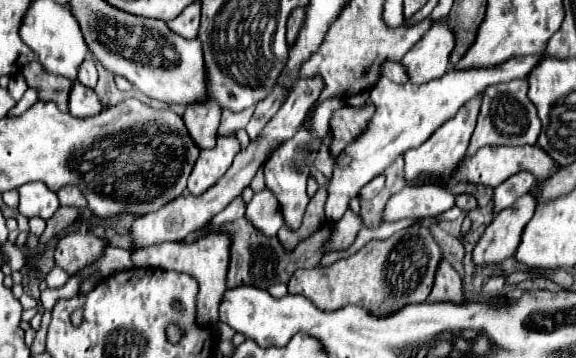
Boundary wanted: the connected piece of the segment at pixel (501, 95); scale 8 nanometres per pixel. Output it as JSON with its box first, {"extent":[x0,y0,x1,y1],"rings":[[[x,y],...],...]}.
{"extent":[467,80,541,154],"rings":[[[511,80],[507,84],[489,86],[481,96],[483,100],[477,118],[477,128],[471,136],[467,154],[475,154],[481,146],[523,146],[537,142],[541,132],[541,122],[533,102],[527,98],[525,80]]]}

